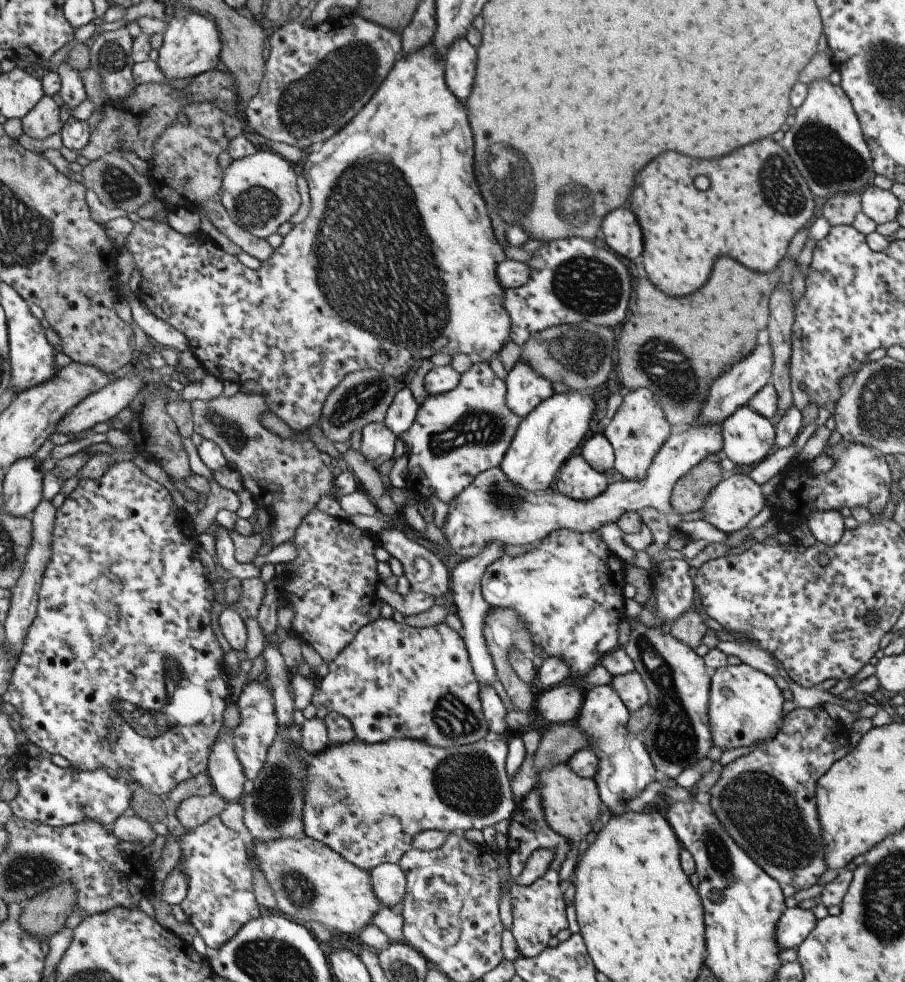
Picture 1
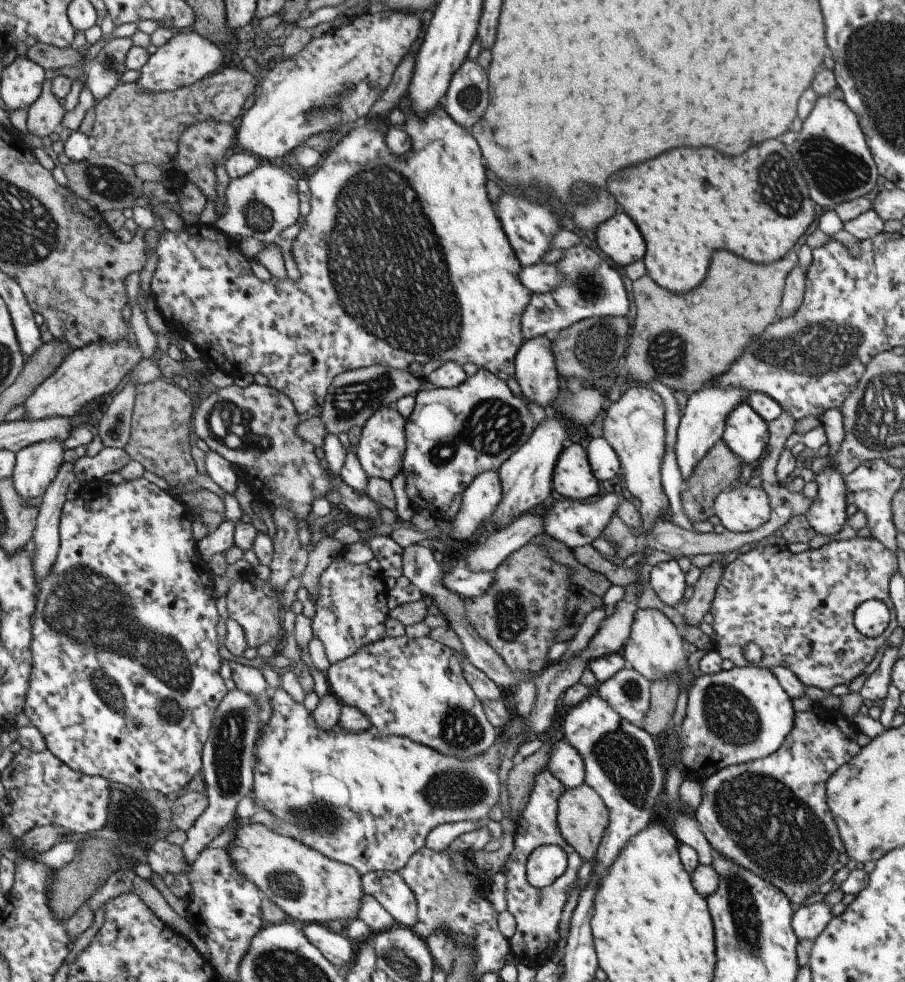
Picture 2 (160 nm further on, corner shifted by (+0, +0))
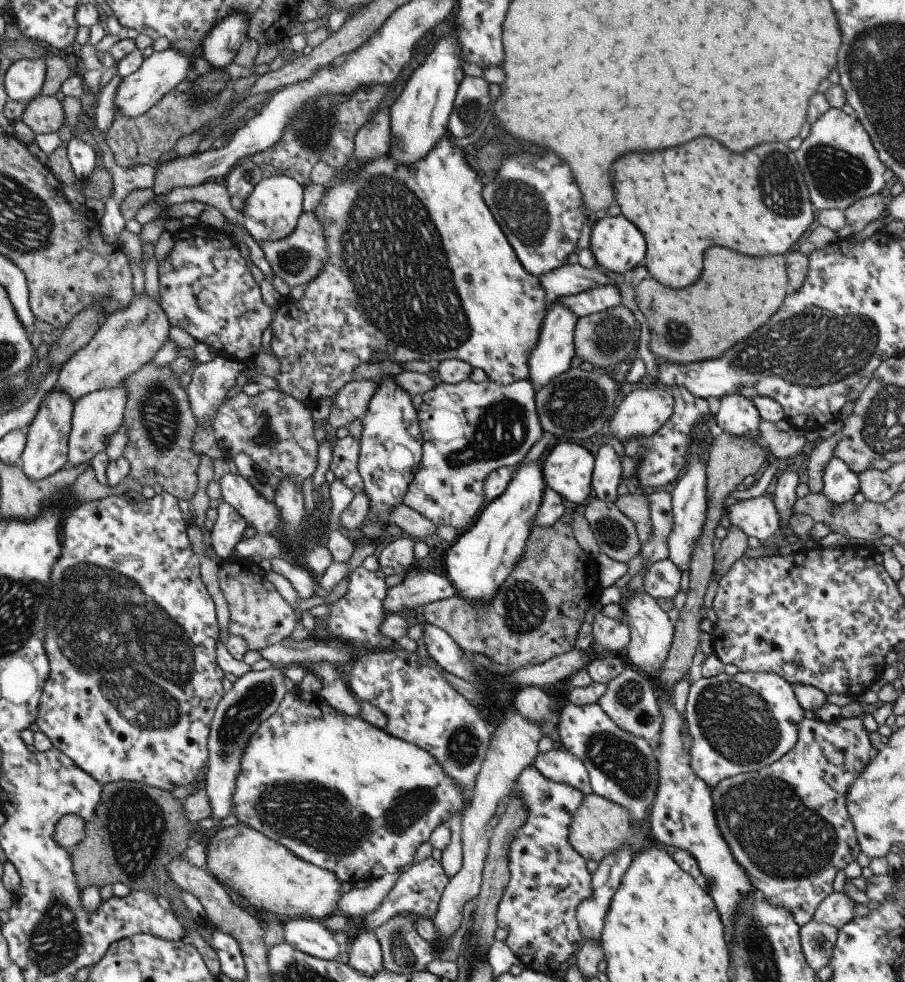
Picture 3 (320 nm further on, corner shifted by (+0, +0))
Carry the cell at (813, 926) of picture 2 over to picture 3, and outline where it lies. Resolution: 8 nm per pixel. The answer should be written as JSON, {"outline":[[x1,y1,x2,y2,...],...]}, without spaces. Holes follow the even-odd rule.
{"outline":[[831,891,818,904,811,921,841,928,841,925,854,917,853,906,855,903,843,891]]}

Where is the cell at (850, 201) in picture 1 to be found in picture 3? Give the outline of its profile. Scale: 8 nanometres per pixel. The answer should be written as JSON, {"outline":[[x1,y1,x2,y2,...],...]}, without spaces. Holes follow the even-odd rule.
{"outline":[[879,193,860,198,850,204,844,211,846,224,854,231,854,234,861,232,869,222,876,218,884,218,885,211,883,200]]}

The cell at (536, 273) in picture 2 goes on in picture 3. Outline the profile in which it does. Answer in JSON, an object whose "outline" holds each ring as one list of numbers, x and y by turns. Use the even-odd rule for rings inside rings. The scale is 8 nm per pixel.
{"outline":[[579,263,565,264,537,278,544,290,547,304,561,297,577,295,600,286,615,286,613,280,601,269,587,269]]}

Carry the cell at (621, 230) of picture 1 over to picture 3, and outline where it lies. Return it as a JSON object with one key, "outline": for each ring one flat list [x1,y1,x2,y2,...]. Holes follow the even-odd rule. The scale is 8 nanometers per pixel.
{"outline":[[620,214,594,222,588,249,601,269,628,275,635,266,643,265,646,242,639,229]]}

